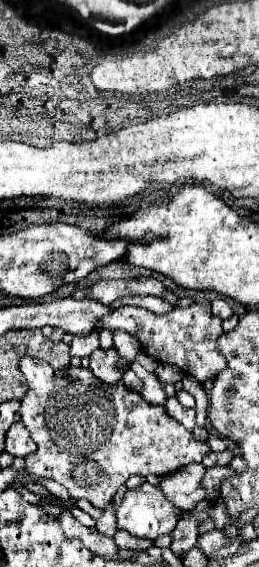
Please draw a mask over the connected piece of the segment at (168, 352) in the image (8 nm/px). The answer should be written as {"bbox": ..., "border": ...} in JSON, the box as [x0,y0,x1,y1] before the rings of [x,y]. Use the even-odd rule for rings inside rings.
{"bbox":[98,304,226,382],"border":[[[192,304],[186,308],[172,308],[166,314],[154,314],[146,308],[122,306],[102,316],[98,328],[108,328],[112,332],[124,330],[136,336],[148,356],[152,356],[160,364],[174,364],[184,374],[196,376],[200,382],[216,378],[226,368],[226,358],[216,350],[216,340],[222,334],[222,320],[212,316],[208,304]]]}

